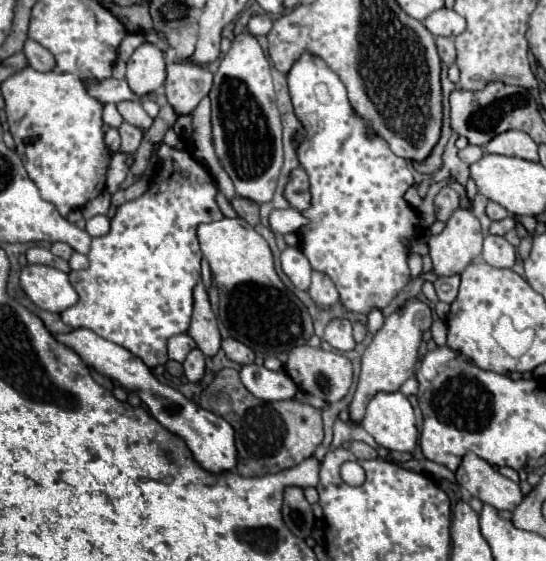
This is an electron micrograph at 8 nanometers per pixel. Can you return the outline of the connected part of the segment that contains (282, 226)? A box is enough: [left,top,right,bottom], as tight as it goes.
[272,210,306,234]

